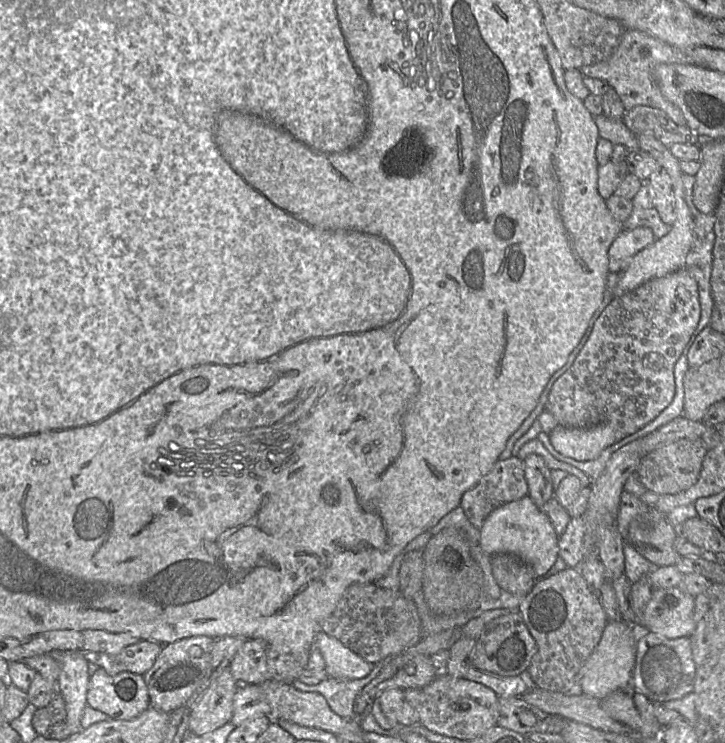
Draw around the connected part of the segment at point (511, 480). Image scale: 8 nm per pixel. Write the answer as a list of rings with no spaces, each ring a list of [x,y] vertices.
[[[512,456],[506,460],[498,460],[492,469],[461,497],[459,506],[463,509],[469,522],[478,530],[486,518],[500,506],[519,500],[528,495],[528,485],[525,478],[523,460]]]

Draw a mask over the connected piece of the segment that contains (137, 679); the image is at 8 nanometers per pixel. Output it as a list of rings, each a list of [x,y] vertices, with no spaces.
[[[101,667],[90,676],[87,705],[114,720],[131,720],[150,707],[144,676],[129,671],[109,675]]]

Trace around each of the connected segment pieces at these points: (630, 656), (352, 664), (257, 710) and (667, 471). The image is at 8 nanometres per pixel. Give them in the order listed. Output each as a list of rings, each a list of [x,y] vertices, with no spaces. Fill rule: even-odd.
[[[608,621],[602,637],[579,672],[582,694],[598,700],[612,692],[630,686],[635,665],[636,630],[624,621]]]
[[[326,632],[318,633],[315,646],[322,654],[325,661],[325,672],[329,678],[361,679],[369,675],[373,669],[373,664],[364,660]]]
[[[260,684],[240,685],[233,699],[231,723],[239,726],[246,720],[266,716],[271,717],[271,707]]]
[[[681,439],[653,450],[640,462],[636,474],[642,485],[658,495],[674,495],[693,486],[702,468],[707,450],[702,439]]]

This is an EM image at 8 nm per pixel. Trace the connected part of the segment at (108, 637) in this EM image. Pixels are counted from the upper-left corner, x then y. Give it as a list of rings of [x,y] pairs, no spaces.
[[[87,629],[82,631],[82,651],[104,652],[116,656],[127,646],[139,642],[141,639],[130,633],[112,633],[105,630]]]

